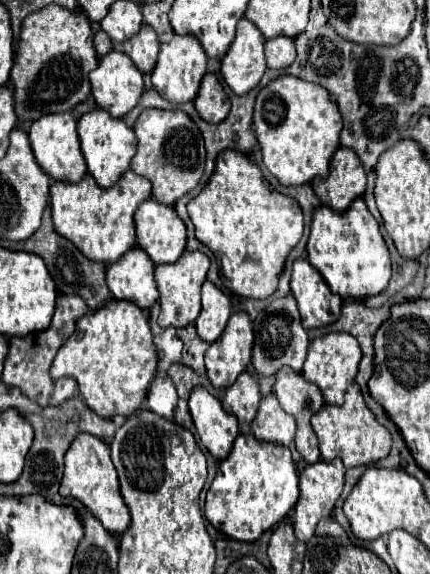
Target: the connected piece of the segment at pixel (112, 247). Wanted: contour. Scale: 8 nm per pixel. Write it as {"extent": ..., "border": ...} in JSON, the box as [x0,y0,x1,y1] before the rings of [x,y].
{"extent":[51,169,151,265],"border":[[[131,169],[109,189],[97,187],[91,175],[85,175],[81,183],[55,181],[51,185],[51,211],[55,231],[69,239],[87,259],[111,265],[135,245],[133,213],[147,199],[151,199],[149,179],[137,175]]]}

